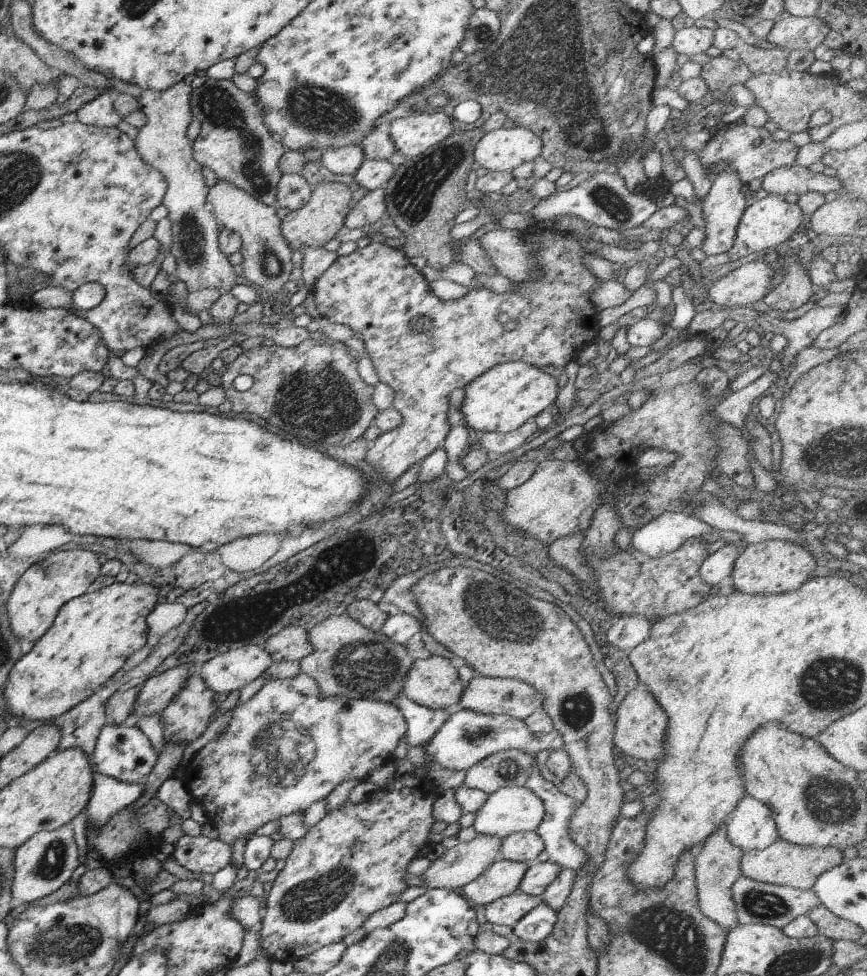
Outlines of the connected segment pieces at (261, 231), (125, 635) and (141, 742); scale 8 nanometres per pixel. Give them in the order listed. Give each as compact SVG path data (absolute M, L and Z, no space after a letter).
M217 179L208 188L206 204L211 208L214 222L219 229L228 229L240 237L239 253L243 256L243 279L258 290L261 303L274 298L288 281L293 269L290 262L292 251L281 235L276 207L258 202L253 196L247 195L247 192L223 179Z
M113 583L110 586L95 590L91 594L83 594L65 602L57 614L53 616L51 626L35 641L32 649L15 662L10 669L4 689L5 715L22 717L27 723L30 721L44 721L57 718L83 702L97 686L103 686L107 678L111 678L134 653L139 651L147 639L147 624L145 616L155 608L157 590L149 584Z
M104 723L101 726L101 732L95 740L95 747L91 758L90 770L93 774L98 773L121 783L142 784L143 777L147 777L148 773L158 762L158 752L153 750L149 738L139 732L133 725L117 725L112 723Z

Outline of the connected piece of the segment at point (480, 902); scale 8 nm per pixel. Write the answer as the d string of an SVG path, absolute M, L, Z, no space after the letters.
M496 861L477 878L458 891L473 908L486 907L495 900L511 894L518 888L519 881L529 864L525 861Z

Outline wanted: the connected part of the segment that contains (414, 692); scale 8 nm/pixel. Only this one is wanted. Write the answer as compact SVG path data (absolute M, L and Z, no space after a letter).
M429 656L426 660L414 660L403 682L403 696L415 704L430 710L446 709L459 702L464 691L461 680L449 665L449 660L439 656Z

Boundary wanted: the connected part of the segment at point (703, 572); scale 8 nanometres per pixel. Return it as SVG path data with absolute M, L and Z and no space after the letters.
M735 542L726 543L711 553L700 566L700 575L708 585L717 585L723 576L729 576L740 553Z

